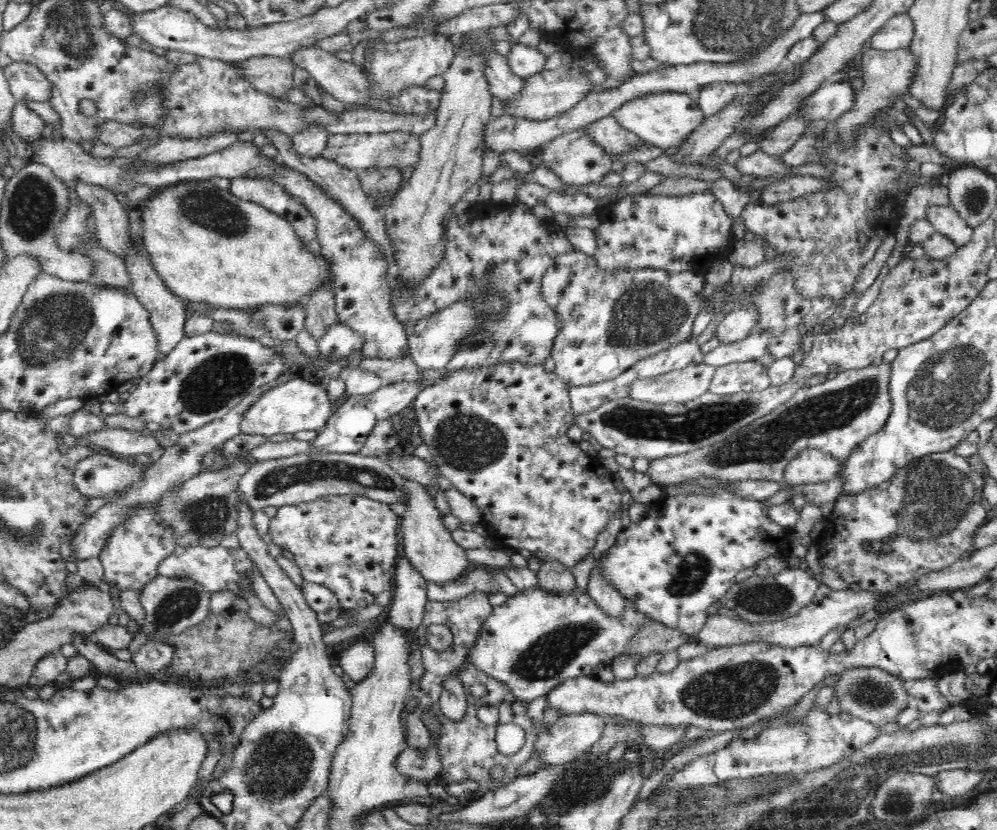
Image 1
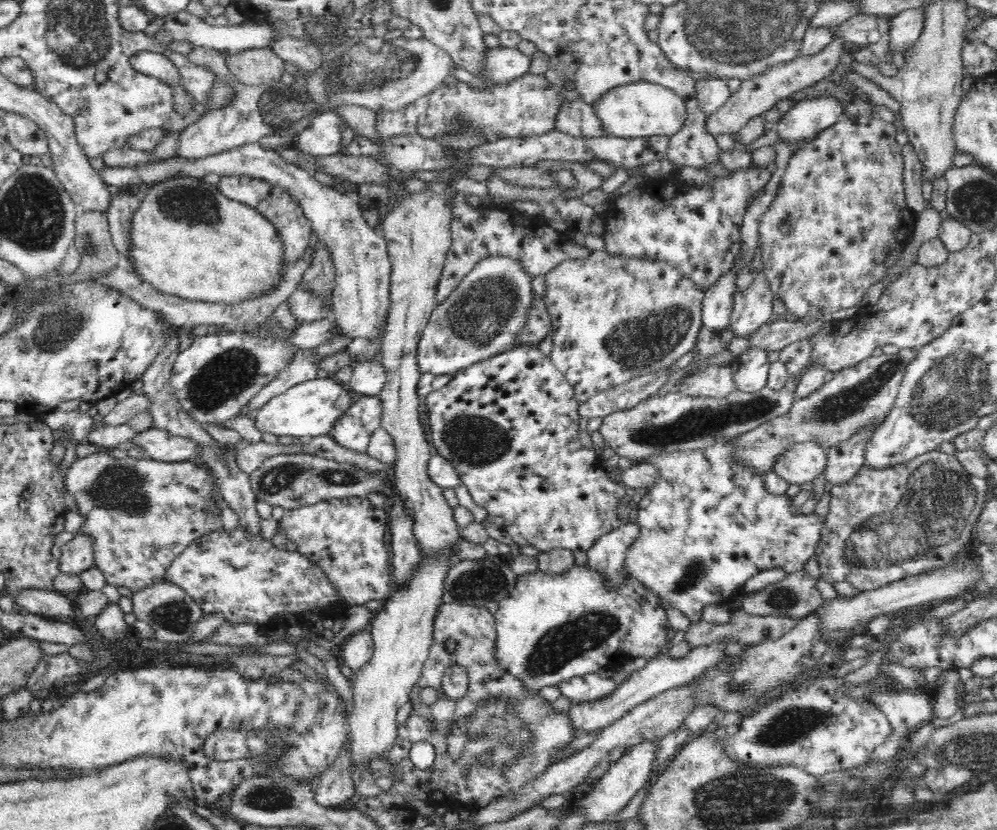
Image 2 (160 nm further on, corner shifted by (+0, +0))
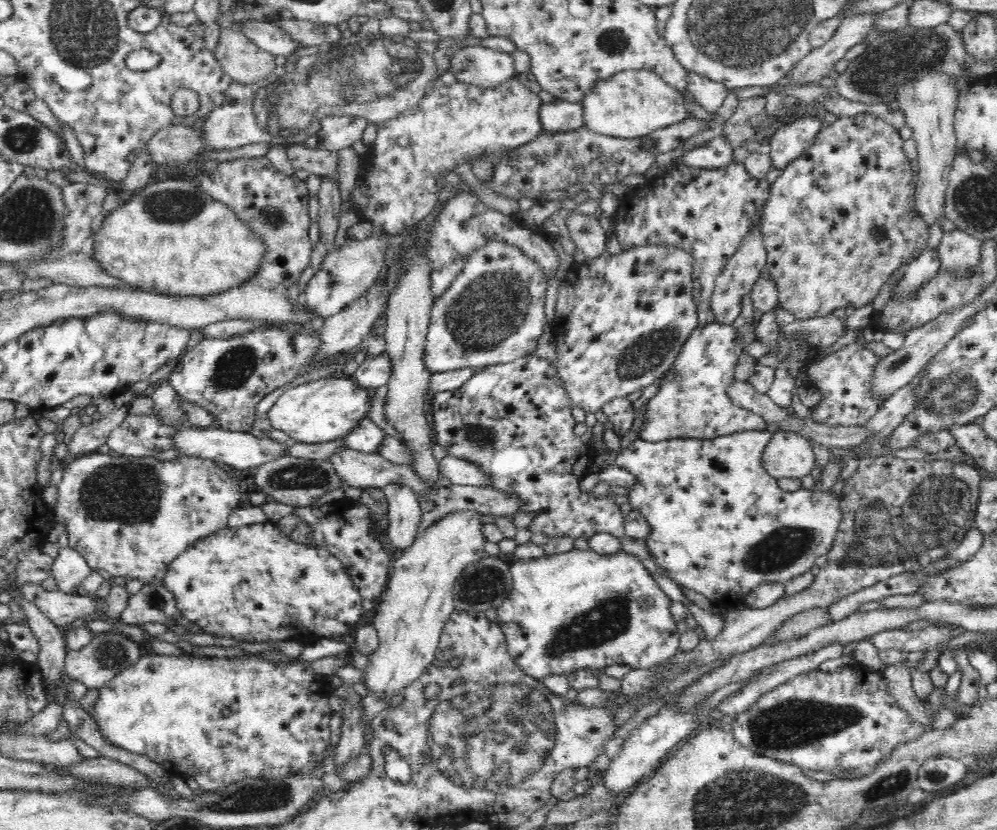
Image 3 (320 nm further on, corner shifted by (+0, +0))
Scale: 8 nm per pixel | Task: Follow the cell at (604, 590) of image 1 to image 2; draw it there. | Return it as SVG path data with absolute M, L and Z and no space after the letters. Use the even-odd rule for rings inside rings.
M624 521L624 526L620 525L620 528L598 538L587 550L587 565L603 578L609 588L620 588L626 582L625 552L638 533L639 526Z

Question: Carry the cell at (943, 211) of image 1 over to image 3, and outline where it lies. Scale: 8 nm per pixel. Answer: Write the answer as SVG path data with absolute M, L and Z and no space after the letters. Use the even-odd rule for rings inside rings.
M958 227L943 232L938 246L940 269L967 273L981 257L981 242L979 238Z

